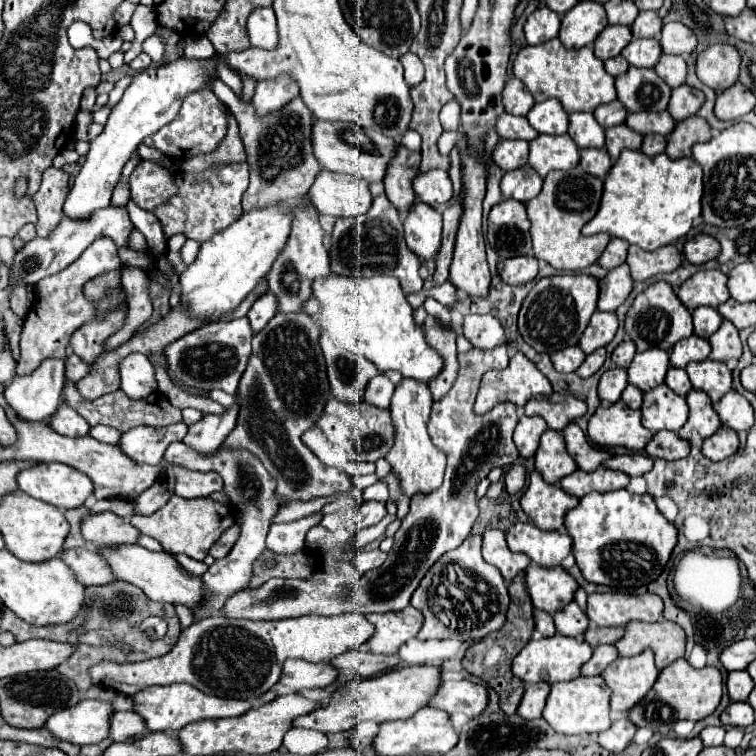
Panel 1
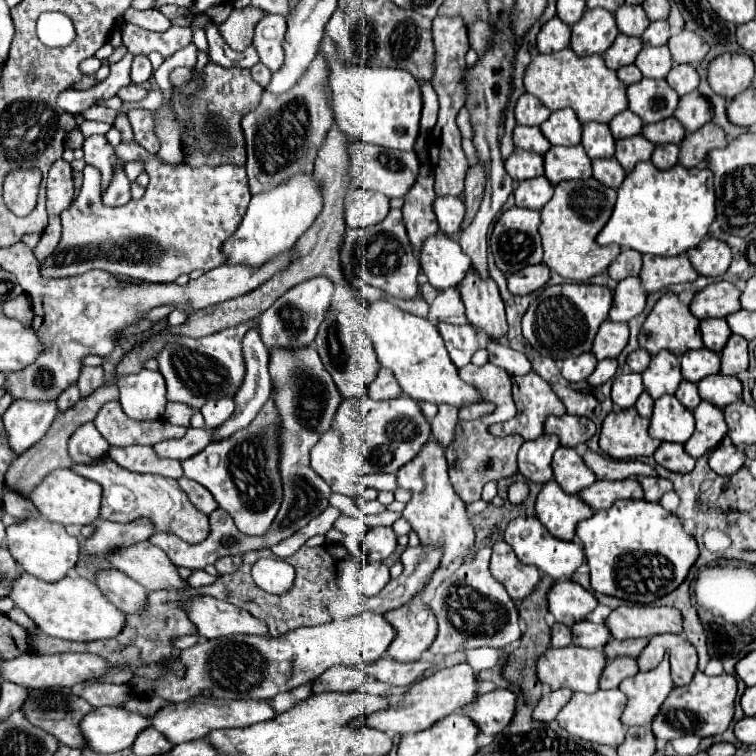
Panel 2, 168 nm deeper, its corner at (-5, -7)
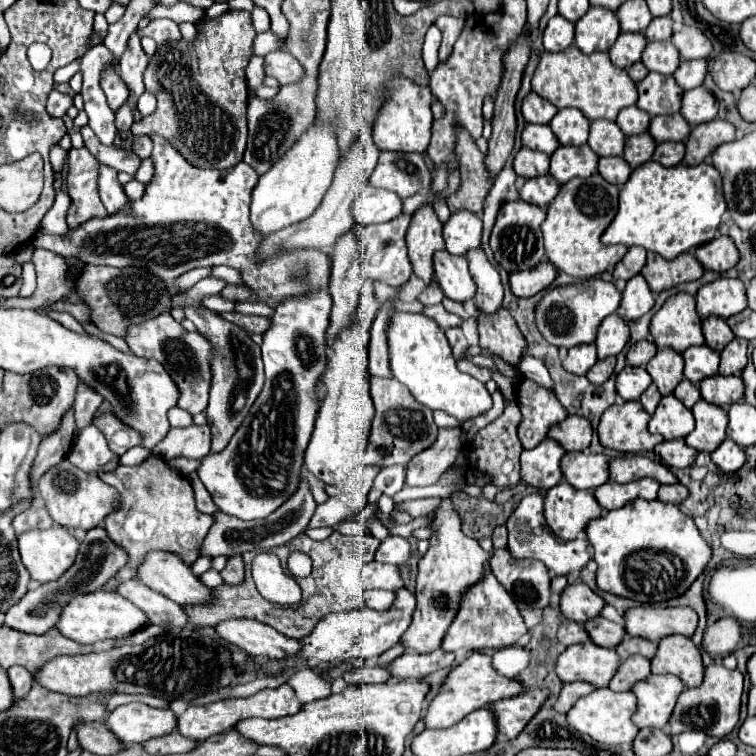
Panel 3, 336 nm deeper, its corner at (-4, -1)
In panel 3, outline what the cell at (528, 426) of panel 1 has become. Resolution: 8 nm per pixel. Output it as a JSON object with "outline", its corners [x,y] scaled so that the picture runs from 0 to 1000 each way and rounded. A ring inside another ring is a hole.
{"outline":[[[720,579],[709,593],[693,595],[688,603],[690,635],[706,646],[725,648],[743,635],[741,603],[746,595],[730,579]]]}

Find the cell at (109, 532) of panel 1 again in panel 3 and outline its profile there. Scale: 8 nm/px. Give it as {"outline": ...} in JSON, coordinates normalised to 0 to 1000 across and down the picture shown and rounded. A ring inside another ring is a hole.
{"outline":[[[198,728],[183,746],[180,765],[238,799],[267,799],[278,794],[278,778],[251,757],[251,749],[217,728]]]}

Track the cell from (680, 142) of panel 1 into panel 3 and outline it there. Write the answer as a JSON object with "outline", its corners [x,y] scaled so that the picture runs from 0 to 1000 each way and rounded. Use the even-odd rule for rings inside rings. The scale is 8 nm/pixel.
{"outline":[[[939,159],[934,164],[923,164],[907,190],[907,206],[905,206],[905,217],[910,220],[921,220],[926,214],[931,214],[952,190],[958,188],[968,188],[974,183],[974,169],[960,161],[960,159]]]}

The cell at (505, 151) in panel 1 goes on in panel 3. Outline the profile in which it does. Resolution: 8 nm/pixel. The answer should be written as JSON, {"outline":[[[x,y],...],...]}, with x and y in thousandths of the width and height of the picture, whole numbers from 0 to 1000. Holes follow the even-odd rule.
{"outline":[[[688,196],[685,204],[680,206],[680,225],[690,235],[706,235],[706,233],[725,230],[725,220],[728,220],[728,206],[712,198]]]}

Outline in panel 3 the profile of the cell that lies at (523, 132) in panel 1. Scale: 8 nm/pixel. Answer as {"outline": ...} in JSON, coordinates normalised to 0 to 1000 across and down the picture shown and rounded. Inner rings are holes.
{"outline":[[[696,164],[690,172],[690,190],[704,198],[714,198],[720,204],[730,204],[733,196],[741,193],[735,180],[730,177],[728,167],[712,167],[712,164]]]}

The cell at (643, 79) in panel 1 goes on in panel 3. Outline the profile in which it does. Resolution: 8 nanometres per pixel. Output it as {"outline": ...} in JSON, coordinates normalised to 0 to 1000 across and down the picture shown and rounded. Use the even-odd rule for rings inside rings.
{"outline":[[[860,95],[847,111],[844,111],[844,135],[841,140],[860,153],[870,151],[894,151],[899,146],[905,119],[897,116],[889,101],[878,101]]]}

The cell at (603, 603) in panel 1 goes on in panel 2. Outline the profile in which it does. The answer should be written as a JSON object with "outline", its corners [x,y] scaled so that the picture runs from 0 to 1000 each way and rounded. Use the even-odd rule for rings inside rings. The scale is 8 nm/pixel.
{"outline":[[[819,802],[808,810],[800,825],[816,847],[903,836],[903,815],[890,802]]]}

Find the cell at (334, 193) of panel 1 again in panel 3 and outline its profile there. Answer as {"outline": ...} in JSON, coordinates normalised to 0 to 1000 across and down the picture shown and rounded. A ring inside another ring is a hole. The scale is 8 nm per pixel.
{"outline":[[[489,235],[474,262],[466,270],[466,286],[474,296],[500,296],[524,288],[532,280],[532,265],[505,249],[492,249]]]}

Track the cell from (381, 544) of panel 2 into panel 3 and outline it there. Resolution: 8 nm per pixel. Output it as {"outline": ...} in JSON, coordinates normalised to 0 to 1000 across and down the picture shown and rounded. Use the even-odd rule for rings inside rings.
{"outline":[[[513,709],[511,714],[503,717],[495,738],[500,743],[513,743],[513,746],[532,746],[542,735],[542,720],[532,709]]]}

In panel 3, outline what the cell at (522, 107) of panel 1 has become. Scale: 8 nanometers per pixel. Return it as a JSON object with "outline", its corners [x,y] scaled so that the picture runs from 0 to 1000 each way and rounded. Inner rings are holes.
{"outline":[[[701,122],[693,132],[690,132],[690,153],[696,161],[704,164],[725,164],[725,159],[738,148],[738,143],[733,138],[728,138],[725,132],[714,130],[709,122]]]}

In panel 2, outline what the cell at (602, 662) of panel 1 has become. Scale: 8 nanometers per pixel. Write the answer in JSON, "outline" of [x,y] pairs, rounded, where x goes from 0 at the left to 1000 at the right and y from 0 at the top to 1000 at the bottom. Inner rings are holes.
{"outline":[[[813,870],[803,878],[803,884],[798,886],[795,894],[795,910],[798,913],[808,913],[816,910],[827,897],[835,897],[845,889],[843,873],[840,870]]]}

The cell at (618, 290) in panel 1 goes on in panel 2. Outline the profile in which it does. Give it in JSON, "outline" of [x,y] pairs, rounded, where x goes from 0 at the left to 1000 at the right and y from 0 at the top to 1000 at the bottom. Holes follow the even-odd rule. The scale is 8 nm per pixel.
{"outline":[[[843,365],[821,370],[813,384],[813,397],[806,421],[813,426],[832,426],[835,421],[845,418],[853,407],[853,389],[856,386],[851,384],[848,370]]]}

